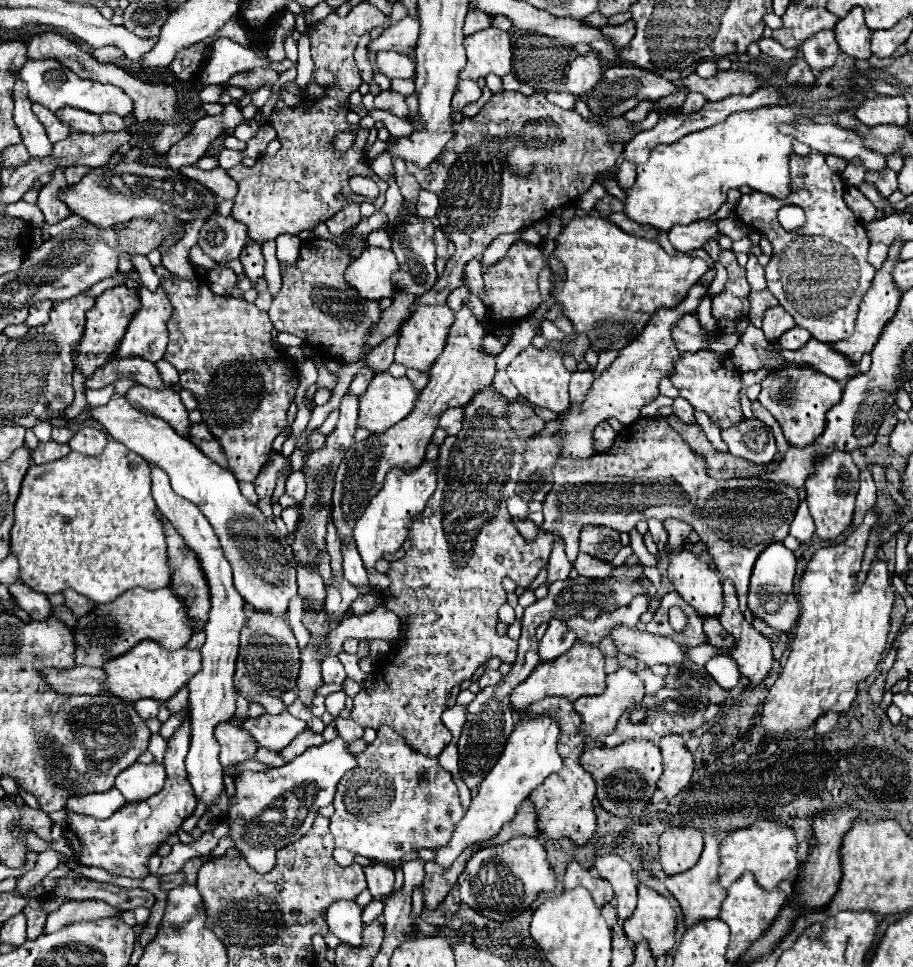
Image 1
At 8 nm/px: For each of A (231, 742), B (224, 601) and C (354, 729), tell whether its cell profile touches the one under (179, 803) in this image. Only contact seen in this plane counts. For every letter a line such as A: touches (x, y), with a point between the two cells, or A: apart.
A: apart
B: touches (185, 759)
C: apart

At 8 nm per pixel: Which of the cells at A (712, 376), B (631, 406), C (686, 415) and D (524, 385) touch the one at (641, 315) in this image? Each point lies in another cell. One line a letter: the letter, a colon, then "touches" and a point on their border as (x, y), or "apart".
A: apart
B: touches (654, 312)
C: apart
D: touches (586, 337)

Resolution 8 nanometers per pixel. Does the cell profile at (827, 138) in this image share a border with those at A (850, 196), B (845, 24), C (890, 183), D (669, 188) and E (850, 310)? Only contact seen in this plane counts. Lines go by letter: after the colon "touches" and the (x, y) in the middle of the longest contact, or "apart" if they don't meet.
A: apart
B: apart
C: touches (877, 172)
D: touches (796, 124)
E: touches (818, 151)

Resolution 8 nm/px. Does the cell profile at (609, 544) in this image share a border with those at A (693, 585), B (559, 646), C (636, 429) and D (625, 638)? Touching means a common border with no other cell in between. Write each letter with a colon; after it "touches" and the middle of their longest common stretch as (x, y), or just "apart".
A: apart
B: apart
C: touches (614, 529)
D: apart

